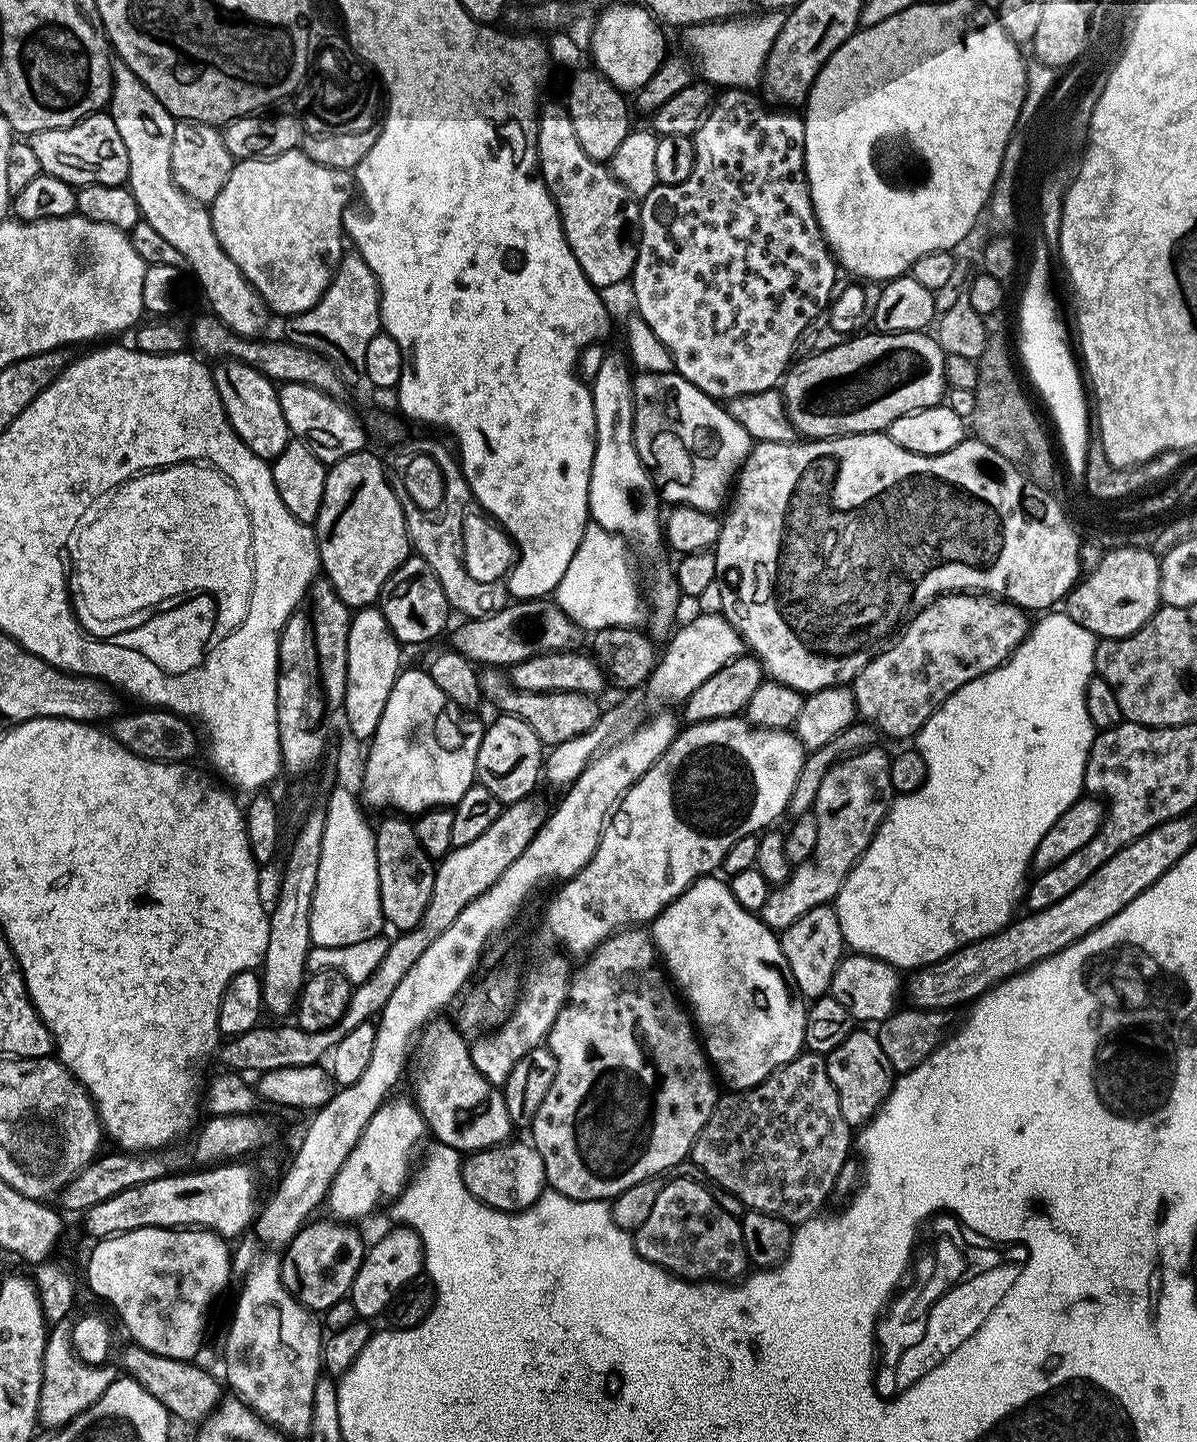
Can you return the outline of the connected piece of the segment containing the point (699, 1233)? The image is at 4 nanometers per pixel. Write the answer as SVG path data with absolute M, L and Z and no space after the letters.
M672 1178L662 1186L662 1194L650 1209L646 1222L634 1233L636 1252L644 1260L667 1268L673 1276L693 1282L736 1282L749 1271L746 1246L742 1242L742 1226L739 1219L731 1216L698 1181L693 1178Z

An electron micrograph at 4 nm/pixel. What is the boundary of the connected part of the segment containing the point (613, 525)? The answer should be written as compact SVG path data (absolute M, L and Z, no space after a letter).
M605 355L597 376L590 382L596 419L596 453L588 487L588 515L598 526L621 536L637 553L656 556L660 544L662 548L662 501L636 449L634 384L630 376L628 380L630 368L625 357L620 356Z

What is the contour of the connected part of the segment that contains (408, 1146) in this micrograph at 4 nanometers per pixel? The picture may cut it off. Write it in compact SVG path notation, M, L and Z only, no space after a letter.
M399 1094L385 1100L384 1105L366 1122L366 1130L358 1138L354 1150L350 1150L350 1158L338 1170L328 1189L326 1208L331 1215L341 1222L357 1222L368 1216L380 1203L384 1196L395 1198L404 1190L410 1179L408 1163L420 1143L425 1143L426 1125L416 1109L415 1099Z

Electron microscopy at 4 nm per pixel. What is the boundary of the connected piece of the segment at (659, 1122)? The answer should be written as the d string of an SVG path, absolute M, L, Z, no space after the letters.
M633 926L615 932L612 936L606 937L595 950L588 953L581 964L584 965L577 972L575 969L571 973L568 1000L562 1006L558 1018L554 1018L554 1026L548 1031L546 1046L554 1054L556 1073L554 1074L554 1082L550 1082L550 1090L546 1090L546 1098L542 1098L542 1106L538 1106L538 1114L534 1114L534 1122L530 1129L530 1135L532 1135L530 1143L533 1148L538 1150L538 1154L542 1158L544 1178L551 1191L560 1192L571 1200L607 1201L609 1198L615 1198L618 1194L622 1194L630 1186L643 1180L649 1180L652 1176L667 1173L667 1168L668 1171L675 1169L677 1164L685 1163L689 1159L692 1143L696 1141L696 1136L702 1130L702 1126L706 1126L716 1105L718 1099L717 1081L714 1079L710 1061L698 1039L693 1017L686 1011L681 997L674 991L673 985L658 959L651 931L640 926Z

